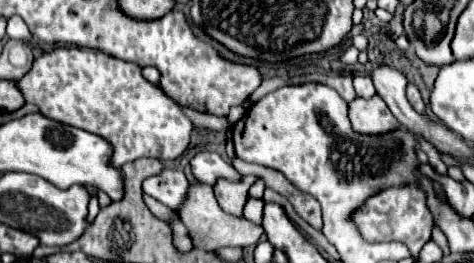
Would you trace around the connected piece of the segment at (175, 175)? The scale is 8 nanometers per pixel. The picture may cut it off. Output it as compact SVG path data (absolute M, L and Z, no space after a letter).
M164 168L161 173L147 178L144 182L144 192L172 210L180 208L186 190L188 190L188 180L184 172L176 168Z

